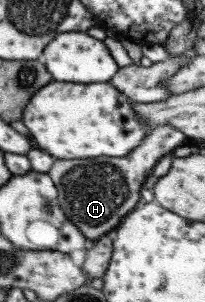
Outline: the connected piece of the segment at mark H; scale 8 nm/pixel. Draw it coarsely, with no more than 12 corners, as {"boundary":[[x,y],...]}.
{"boundary":[[157,125],[118,158],[54,161],[66,219],[93,241],[140,203],[162,155],[188,139]]}

